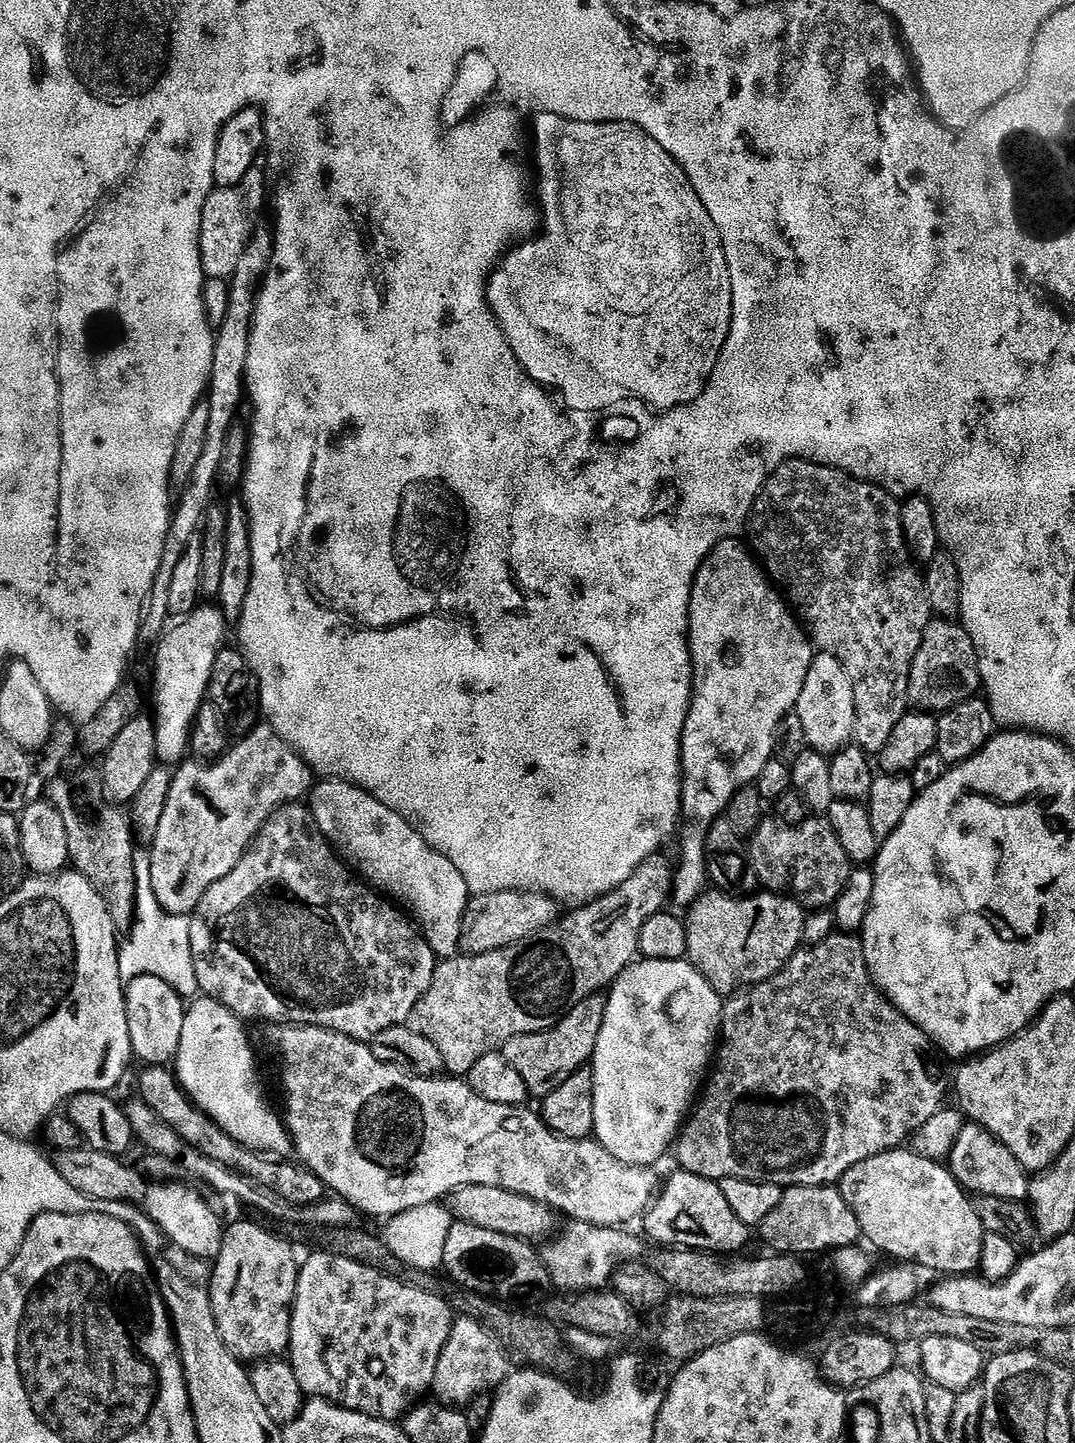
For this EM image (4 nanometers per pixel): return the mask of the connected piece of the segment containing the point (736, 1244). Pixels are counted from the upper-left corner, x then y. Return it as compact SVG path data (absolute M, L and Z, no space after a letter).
M683 1170L663 1181L656 1199L648 1205L647 1220L648 1236L656 1244L681 1244L681 1249L705 1254L736 1254L748 1244L750 1226L734 1214L719 1183Z

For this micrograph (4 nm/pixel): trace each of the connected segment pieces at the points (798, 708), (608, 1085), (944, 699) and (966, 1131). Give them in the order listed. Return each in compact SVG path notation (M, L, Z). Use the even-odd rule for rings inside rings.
M817 651L806 674L802 694L794 709L794 716L800 719L804 740L816 752L835 754L853 739L852 730L856 724L856 707L852 679L846 674L842 662L834 654Z
M643 958L637 959L632 965L630 965L623 974L619 976L616 981L610 986L610 991L606 996L608 1005L606 1006L606 1014L604 1015L604 1021L602 1022L602 1034L598 1034L598 1046L596 1047L596 1053L592 1055L590 1061L590 1067L594 1074L594 1126L596 1127L594 1133L594 1140L597 1145L606 1150L610 1150L610 1154L614 1154L614 1158L618 1158L623 1164L638 1164L641 1166L652 1166L664 1156L664 1151L673 1147L674 1141L686 1119L689 1115L690 1109L693 1107L694 1101L697 1099L698 1093L701 1091L702 1085L705 1083L706 1077L709 1075L710 1069L714 1063L714 1057L718 1051L718 1037L722 1032L722 1021L724 1019L724 1005L722 1001L721 993L714 990L714 986L710 986L708 979L702 975L698 969L693 966L687 959L683 960L646 960Z
M937 622L929 623L924 631L924 640L912 659L912 669L908 679L908 698L917 709L929 714L940 714L953 708L961 700L967 700L972 692L981 687L980 674L975 663L967 660L960 652L948 652L948 648L940 640L948 640L952 632Z
M965 1123L948 1154L946 1167L965 1192L973 1197L989 1196L995 1200L1017 1202L1028 1199L1030 1174L1020 1165L1018 1158L1014 1158L1014 1154L1006 1150L1003 1142L980 1124Z

